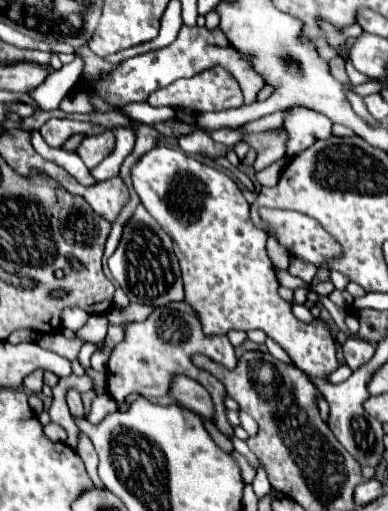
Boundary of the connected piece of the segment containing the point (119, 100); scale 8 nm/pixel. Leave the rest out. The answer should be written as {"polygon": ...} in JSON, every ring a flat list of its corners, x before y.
{"polygon":[[182,26,178,38,170,46,166,46,158,52,146,52,146,54,138,54,134,58,128,58,128,60,120,62,110,74,102,76,102,80,82,80,80,78,78,84,74,86,74,90,70,90,64,96,64,100,60,102,60,110,92,114,92,112,96,112,96,108,92,104,92,96,98,96,106,104,120,110,122,106,132,104,132,102,146,102,154,90,164,88,168,84,172,84,174,80,190,78,190,76,194,76,206,68,212,68,212,66,222,66,234,74,234,78,238,80,238,84,242,88,244,104,256,102,256,96,264,86,264,78,252,68,250,58,240,54,236,48,232,48,232,44,228,42,226,34,220,28,208,30,206,26,192,26,192,28]]}

